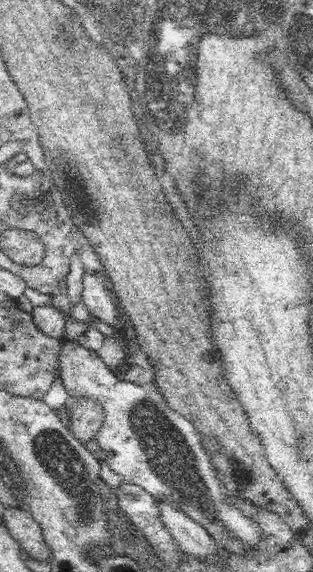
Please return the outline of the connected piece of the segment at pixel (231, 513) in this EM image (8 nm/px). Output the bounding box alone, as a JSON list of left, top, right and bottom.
[58,339,262,555]

